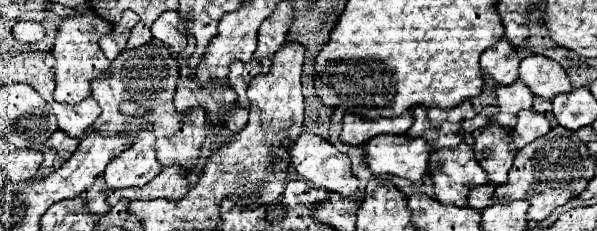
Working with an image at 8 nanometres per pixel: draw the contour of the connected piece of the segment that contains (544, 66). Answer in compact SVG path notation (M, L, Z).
M528 54L520 62L520 80L540 98L552 100L558 94L570 92L572 84L564 72L564 68L540 54Z

